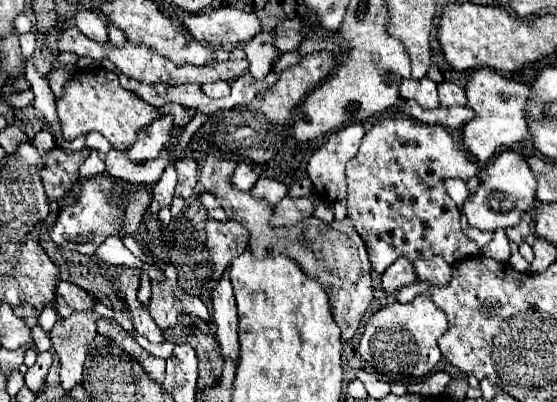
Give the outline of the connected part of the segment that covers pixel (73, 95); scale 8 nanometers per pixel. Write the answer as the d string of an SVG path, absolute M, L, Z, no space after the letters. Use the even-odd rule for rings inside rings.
M104 68L96 70L80 70L66 86L64 86L64 98L56 102L58 106L58 118L62 124L62 134L66 142L72 142L78 136L84 136L88 132L100 132L108 138L112 148L128 150L134 144L136 132L142 126L148 126L159 114L150 104L146 104L142 98L134 96L134 92L124 90L118 82L118 76L110 70L104 72Z

